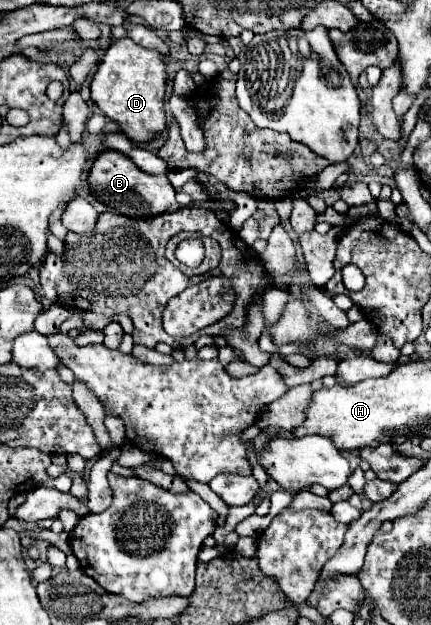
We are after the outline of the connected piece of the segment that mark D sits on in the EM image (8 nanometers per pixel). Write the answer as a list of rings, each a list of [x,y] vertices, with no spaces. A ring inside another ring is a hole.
[[[125,37],[113,41],[99,63],[93,81],[91,81],[91,99],[97,107],[133,141],[149,141],[159,131],[167,127],[163,99],[165,99],[165,83],[167,83],[167,63],[165,55],[157,49],[147,49],[137,45],[133,39]]]

